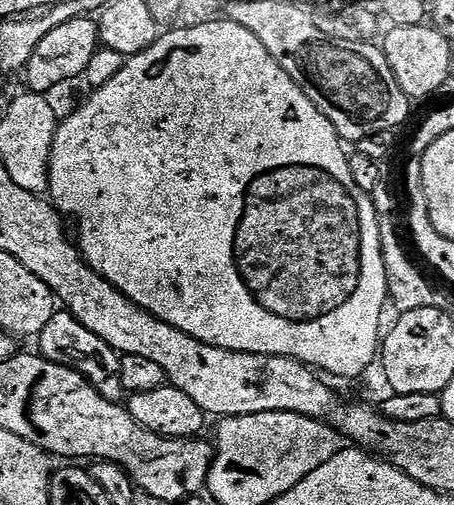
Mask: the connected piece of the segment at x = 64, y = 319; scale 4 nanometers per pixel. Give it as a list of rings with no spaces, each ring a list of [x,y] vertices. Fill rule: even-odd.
[[[56,311],[52,320],[48,321],[48,325],[38,336],[38,342],[40,342],[38,351],[43,358],[80,372],[106,400],[121,402],[125,398],[126,392],[120,381],[121,356],[90,329],[86,329],[76,321],[70,312]]]

